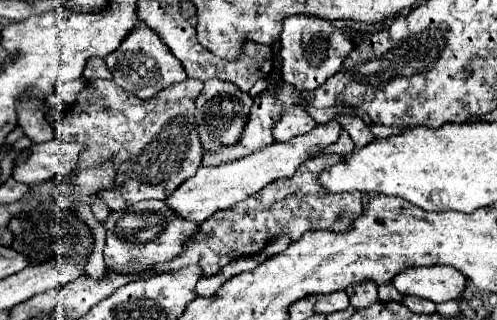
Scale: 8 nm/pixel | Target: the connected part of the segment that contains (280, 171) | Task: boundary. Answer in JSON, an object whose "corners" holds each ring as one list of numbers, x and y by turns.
{"corners":[[332,120,328,124,322,124,320,128,304,134,304,136,296,136,296,138,292,138,288,142,272,144,272,146,256,150,254,154,244,156,240,160,234,160,234,162,228,162,228,164,220,164,220,166,214,166,214,168,202,168,200,166,198,174,188,178,188,182,182,182,182,186,178,190,174,190,164,202,168,204,168,208,178,218,202,224,214,212,236,206,238,202,246,200,248,196,260,192,266,184,278,180,278,178,284,178,284,176,286,178,294,176,296,168,302,162,306,162,308,158,316,156,316,152,326,148,328,144,336,142,338,134,340,134,340,124,336,120]]}

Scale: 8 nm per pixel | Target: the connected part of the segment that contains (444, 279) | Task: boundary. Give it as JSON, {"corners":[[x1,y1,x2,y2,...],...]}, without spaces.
{"corners":[[418,266,396,274,392,284,402,294,428,298,438,304,460,298,466,286,466,278,464,274,448,266,432,266,432,268]]}

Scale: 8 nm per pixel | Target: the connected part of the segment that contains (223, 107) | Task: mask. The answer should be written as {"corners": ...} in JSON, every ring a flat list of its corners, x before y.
{"corners":[[216,78,204,82,204,90,196,98,196,122,202,150,216,150,220,144,238,142,250,106,252,106,250,94,242,92,238,86,232,86,232,82,220,82]]}

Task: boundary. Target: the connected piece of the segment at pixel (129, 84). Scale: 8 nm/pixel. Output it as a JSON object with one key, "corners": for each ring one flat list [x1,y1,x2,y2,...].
{"corners":[[140,24,140,28,132,30,132,34,128,34,128,38,124,38,124,42,106,56,106,64,114,76,114,82,140,100,148,100,162,88,186,80,180,60,172,54,172,50,168,50,168,46,164,46,164,40,156,34,156,30,146,24]]}

